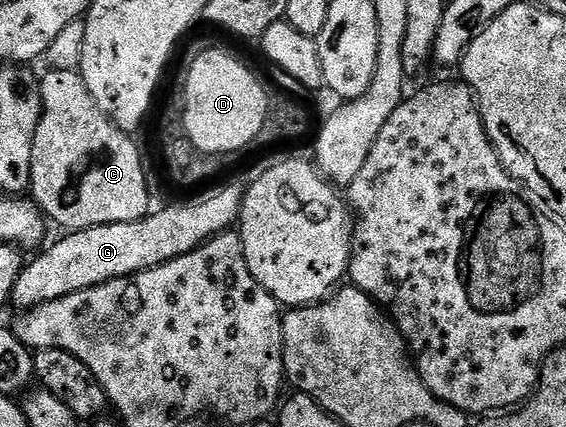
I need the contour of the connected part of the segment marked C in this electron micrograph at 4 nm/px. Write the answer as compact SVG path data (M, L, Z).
M54 69L46 70L46 75L40 76L41 81L41 100L43 101L43 109L39 117L39 125L35 129L35 141L31 145L31 177L29 178L29 186L31 188L31 198L42 212L50 220L53 219L59 226L65 227L66 232L82 231L83 229L91 229L95 225L111 225L112 223L126 223L127 221L139 221L150 214L149 207L149 183L145 180L145 167L141 164L141 151L128 139L126 132L117 124L111 122L108 115L97 108L97 103L91 97L91 93L87 89L87 85L83 81L83 77L76 70L74 71L57 71Z

